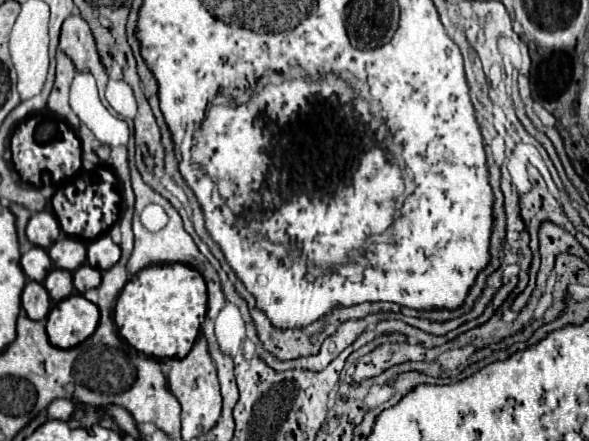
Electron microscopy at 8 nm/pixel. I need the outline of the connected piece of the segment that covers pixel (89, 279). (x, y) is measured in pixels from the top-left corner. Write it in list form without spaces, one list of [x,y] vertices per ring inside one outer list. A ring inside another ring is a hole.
[[[84,264],[84,266],[80,266],[74,274],[74,288],[80,292],[80,294],[84,294],[86,290],[90,290],[90,288],[96,288],[98,284],[100,284],[100,270],[96,270],[96,268],[92,268],[92,266],[88,266],[88,264]]]

